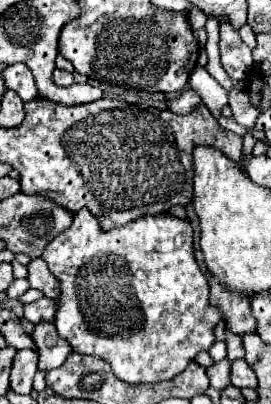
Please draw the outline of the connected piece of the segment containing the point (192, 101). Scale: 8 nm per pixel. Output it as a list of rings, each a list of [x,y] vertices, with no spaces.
[[[189,90],[185,94],[173,98],[173,100],[167,100],[169,110],[173,110],[173,112],[191,112],[191,108],[197,106],[199,102],[201,102],[201,98]]]

